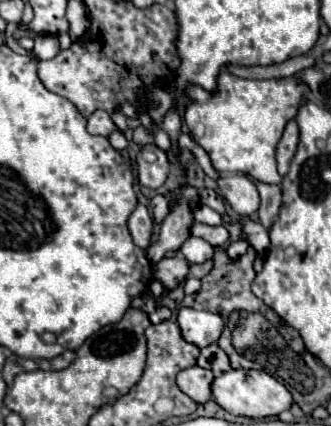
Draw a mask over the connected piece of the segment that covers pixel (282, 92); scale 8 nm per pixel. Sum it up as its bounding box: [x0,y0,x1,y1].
[183,72,309,184]

